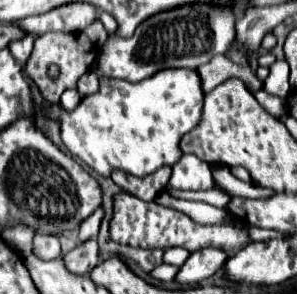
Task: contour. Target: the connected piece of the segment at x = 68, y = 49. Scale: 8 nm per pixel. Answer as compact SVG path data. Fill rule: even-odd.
M49 32L43 36L37 36L35 48L25 64L25 74L37 84L43 100L47 102L59 102L59 96L65 88L75 88L75 82L79 76L83 76L87 70L93 68L95 62L95 46L83 36L83 34L61 34L61 32ZM59 64L59 78L47 76L47 66Z

